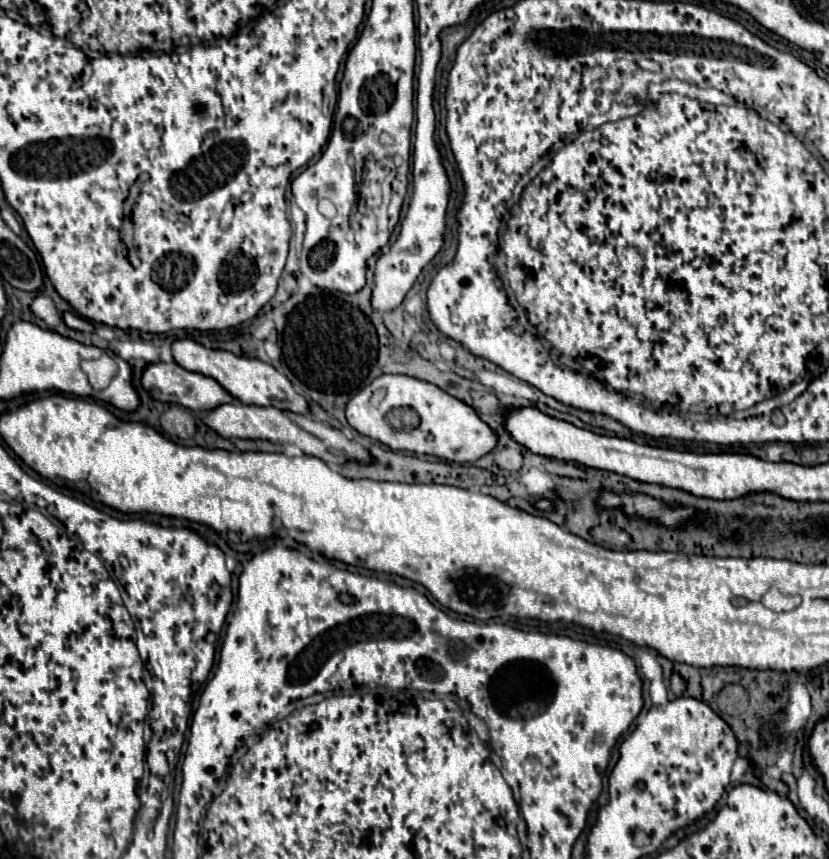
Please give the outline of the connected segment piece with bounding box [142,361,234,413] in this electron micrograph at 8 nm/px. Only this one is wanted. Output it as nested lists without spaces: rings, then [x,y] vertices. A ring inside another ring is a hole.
[[[152,363],[144,369],[142,375],[142,385],[144,389],[150,391],[150,395],[158,401],[164,403],[178,403],[186,409],[192,409],[196,413],[200,411],[212,411],[224,403],[232,403],[234,397],[226,395],[226,391],[222,391],[222,387],[218,387],[218,383],[214,383],[214,379],[206,379],[206,375],[198,375],[192,371],[186,371],[184,367],[180,367],[178,363]]]

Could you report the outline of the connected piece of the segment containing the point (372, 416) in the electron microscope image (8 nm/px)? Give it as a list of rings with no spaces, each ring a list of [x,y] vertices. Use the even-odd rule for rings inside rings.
[[[382,375],[372,381],[368,387],[364,387],[358,395],[350,399],[350,403],[346,405],[346,419],[358,433],[378,439],[392,451],[434,455],[454,463],[472,463],[498,445],[496,431],[488,423],[482,423],[482,419],[478,419],[478,413],[470,405],[454,399],[452,395],[446,395],[446,391],[434,387],[432,383],[408,375]],[[404,405],[416,409],[420,415],[420,425],[410,433],[394,431],[386,421],[386,413],[390,409]]]

